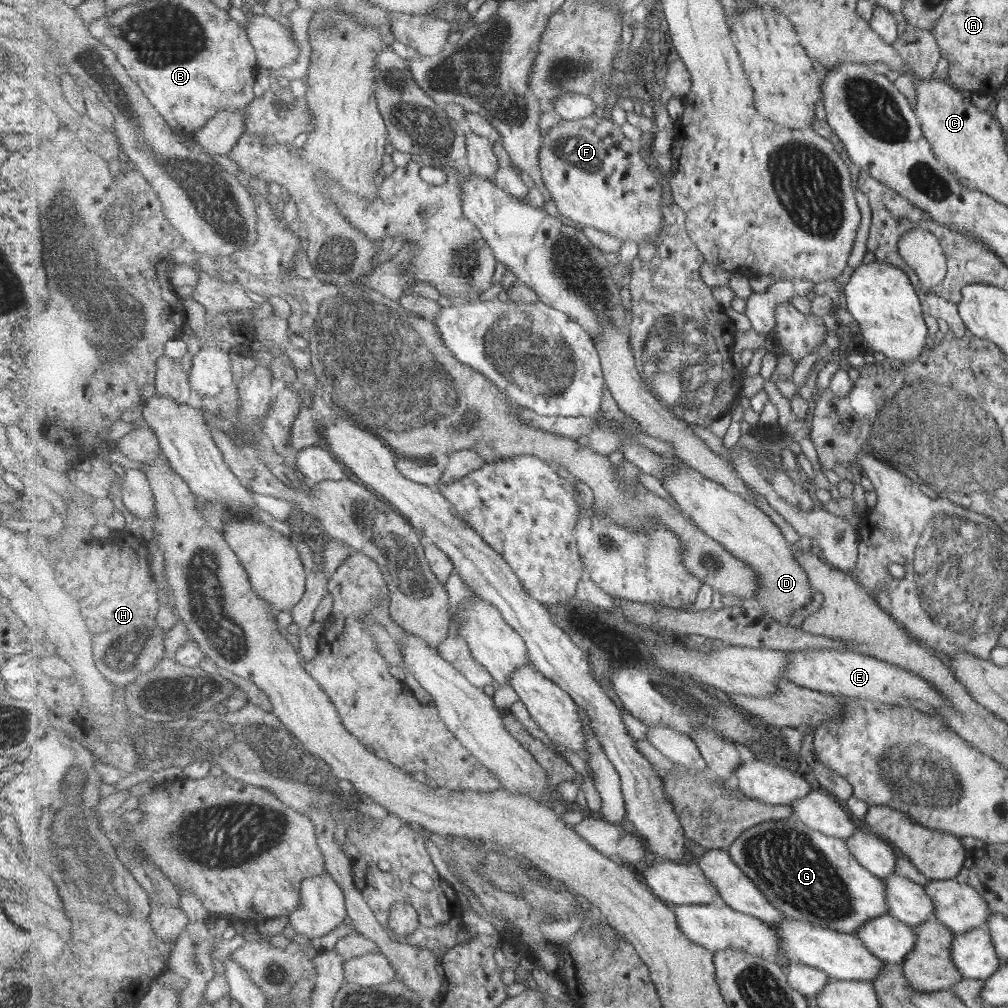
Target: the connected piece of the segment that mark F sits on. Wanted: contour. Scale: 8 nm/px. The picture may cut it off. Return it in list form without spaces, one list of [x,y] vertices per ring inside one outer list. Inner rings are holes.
[[[595,116],[582,118],[577,122],[577,130],[567,130],[567,136],[561,132],[561,149],[557,149],[557,136],[554,125],[545,135],[538,157],[542,180],[559,213],[565,211],[567,218],[573,218],[579,226],[593,226],[623,239],[623,242],[641,244],[648,240],[657,244],[659,231],[664,227],[663,188],[639,154],[637,142],[629,140],[611,119]]]

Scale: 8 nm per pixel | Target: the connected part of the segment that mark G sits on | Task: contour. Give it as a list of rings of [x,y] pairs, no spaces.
[[[795,816],[745,831],[730,845],[730,854],[787,918],[857,933],[869,920],[886,915],[888,910],[884,881],[853,856],[846,840],[809,828]]]

